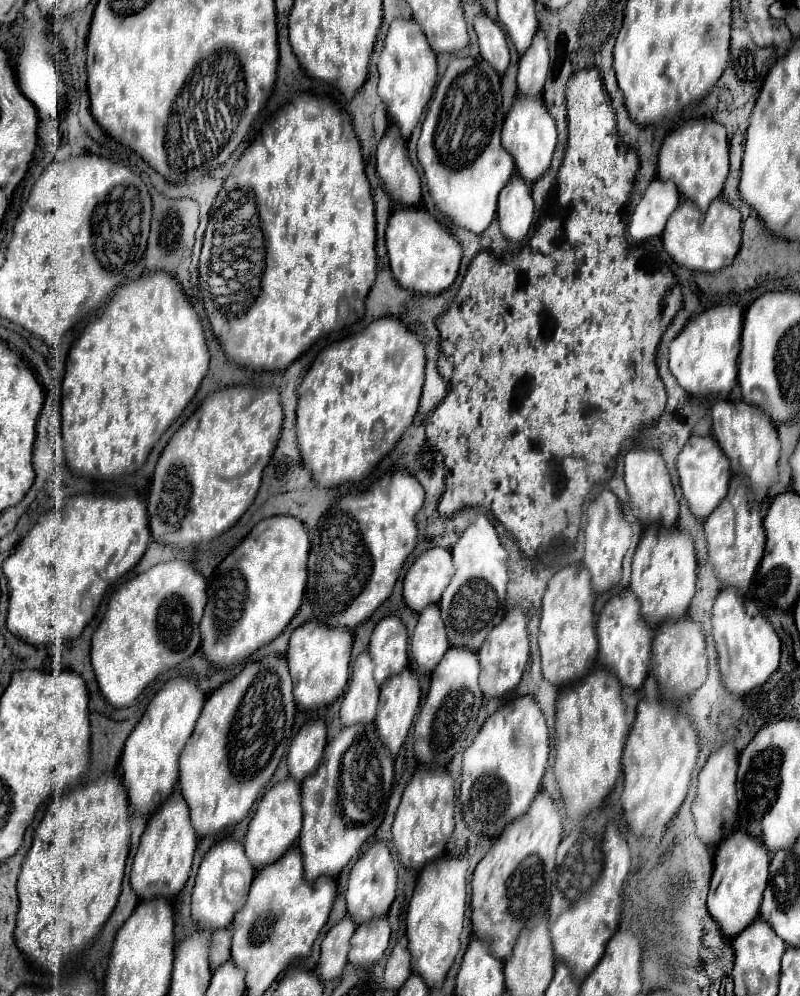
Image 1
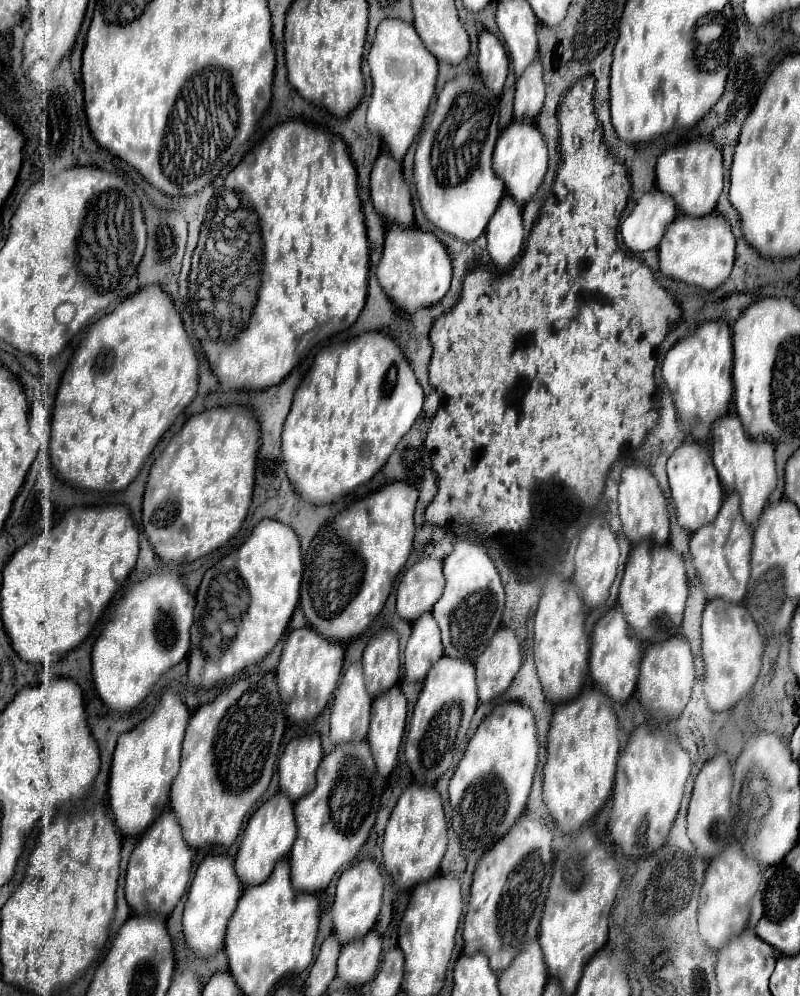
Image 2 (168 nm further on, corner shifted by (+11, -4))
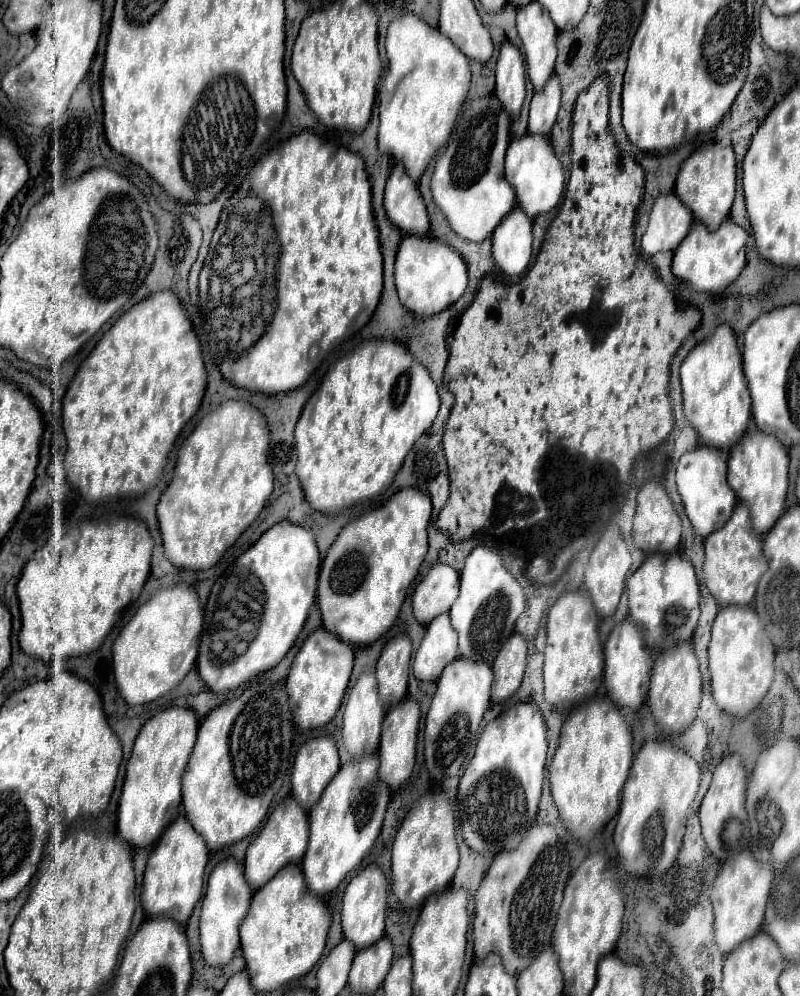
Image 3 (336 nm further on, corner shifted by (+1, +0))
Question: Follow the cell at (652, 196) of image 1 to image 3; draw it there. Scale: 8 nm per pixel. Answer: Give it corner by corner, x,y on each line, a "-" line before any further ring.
662,194
656,198
648,216
648,228
642,236
644,254
652,256
662,250
674,250
688,234
690,224
692,212
688,206
684,206
674,194

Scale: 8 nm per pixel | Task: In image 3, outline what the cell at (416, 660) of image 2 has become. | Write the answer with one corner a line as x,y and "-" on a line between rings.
440,614
428,626
414,654
412,672
418,680
438,680
442,670
458,658
456,632
450,626
450,616

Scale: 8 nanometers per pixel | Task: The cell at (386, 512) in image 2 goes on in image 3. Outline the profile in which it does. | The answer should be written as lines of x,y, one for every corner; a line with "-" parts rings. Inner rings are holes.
416,488
398,490
386,504
364,512
356,520
350,520
334,544
330,546
318,576
318,606
322,612
322,622
328,632
336,634
340,640
354,646
368,646
376,642
396,620
400,606
406,598
406,590
418,574
418,568
428,550
428,522
432,514
432,502
426,492
-
364,550
370,556
364,562

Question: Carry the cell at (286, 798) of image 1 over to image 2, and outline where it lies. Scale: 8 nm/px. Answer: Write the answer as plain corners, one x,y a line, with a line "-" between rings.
278,792
270,800
266,800
248,820
248,826
244,830
240,850
236,854
236,874
242,880
244,886
256,886
266,882
270,872
274,870
274,864
288,856
292,850
296,838
296,822
294,822
294,804
286,794

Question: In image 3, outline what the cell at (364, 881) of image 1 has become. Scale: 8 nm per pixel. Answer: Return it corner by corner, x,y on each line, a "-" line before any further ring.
368,864
348,882
342,898
342,930
344,938
350,940
356,946
356,950
372,946
384,936
386,898
388,898
388,882
378,864

